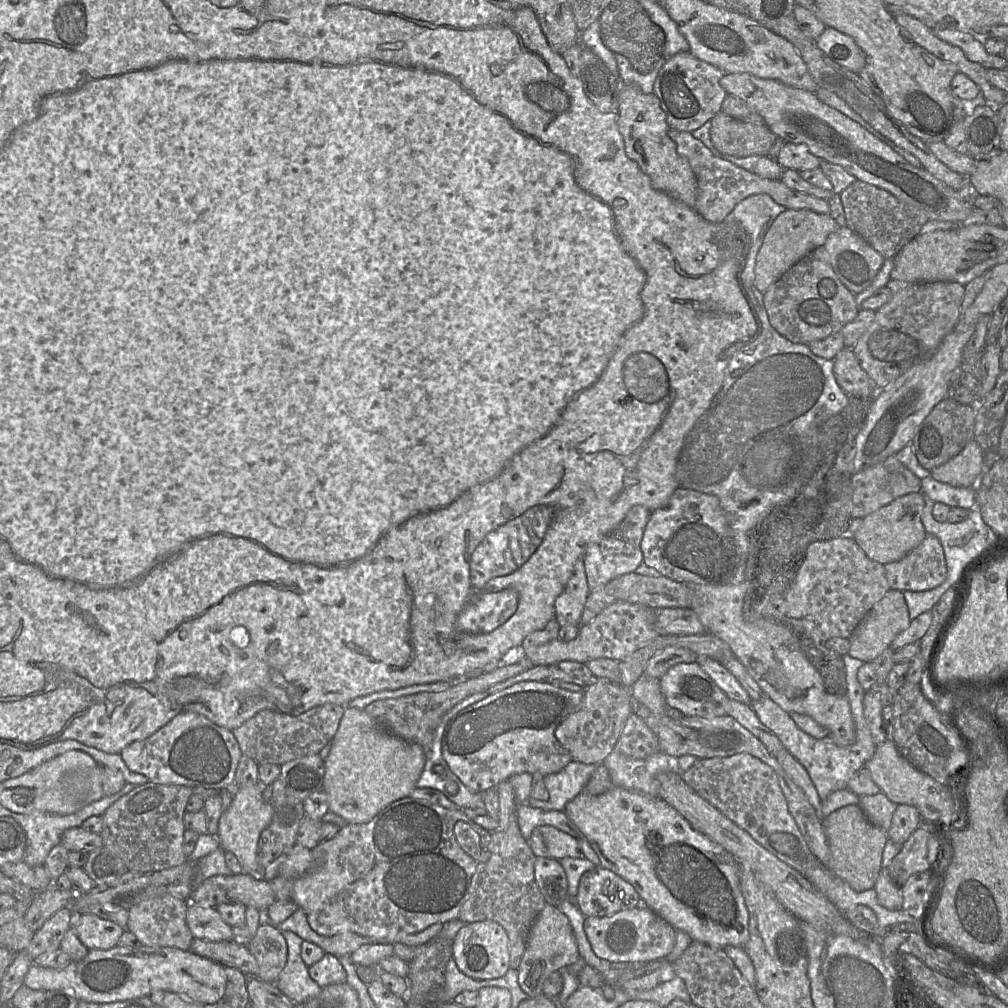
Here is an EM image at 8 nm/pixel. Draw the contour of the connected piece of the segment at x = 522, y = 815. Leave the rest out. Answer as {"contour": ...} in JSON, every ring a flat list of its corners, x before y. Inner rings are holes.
{"contour":[[527,803,517,806,517,823,523,838,527,841,532,831,543,825,553,826,574,837,581,849,582,856,590,860,595,866,600,866,600,860,589,844,584,834,567,817,564,811,544,810,532,807]]}

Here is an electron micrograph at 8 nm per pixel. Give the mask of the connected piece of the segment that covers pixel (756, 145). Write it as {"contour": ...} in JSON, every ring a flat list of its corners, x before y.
{"contour":[[722,111,711,119,714,147,734,157,767,156,777,138,766,125,743,122]]}

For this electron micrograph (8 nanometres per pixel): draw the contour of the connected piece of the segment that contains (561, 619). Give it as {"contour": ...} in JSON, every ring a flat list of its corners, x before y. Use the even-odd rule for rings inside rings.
{"contour":[[580,559,564,590,554,603,555,619,559,626,581,625,581,617,589,593,584,559]]}

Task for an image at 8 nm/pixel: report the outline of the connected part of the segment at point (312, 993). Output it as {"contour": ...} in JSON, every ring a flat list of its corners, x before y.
{"contour":[[282,931,287,942,287,962,281,971,276,986,295,1004,319,996,322,987,309,975,309,967,301,957,303,939,291,931]]}

